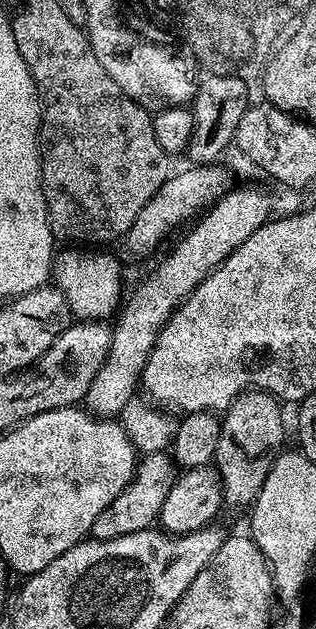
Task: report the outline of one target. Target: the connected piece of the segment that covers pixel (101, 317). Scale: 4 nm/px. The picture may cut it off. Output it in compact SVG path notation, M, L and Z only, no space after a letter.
M65 247L62 249L65 249L65 250L63 250L62 253L60 250L60 252L58 252L56 256L54 256L53 268L51 270L51 281L52 281L52 284L56 286L56 288L61 290L61 293L67 299L67 303L69 304L70 314L72 314L74 318L77 318L83 321L105 321L106 319L109 319L109 316L111 316L110 318L112 318L114 314L118 312L119 306L122 304L122 301L123 301L123 293L121 297L121 265L120 263L117 262L116 259L113 258L111 254L105 253L109 251L94 251L92 248L89 248L89 247Z

